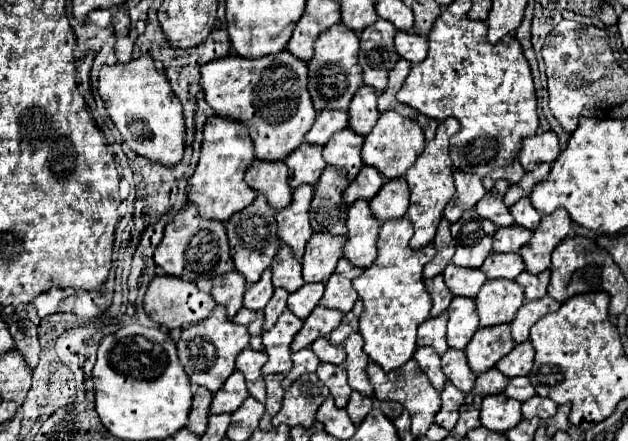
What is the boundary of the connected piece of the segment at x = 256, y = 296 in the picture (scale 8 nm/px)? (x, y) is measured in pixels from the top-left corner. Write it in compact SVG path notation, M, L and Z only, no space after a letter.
M266 269L264 275L262 275L262 279L246 289L244 307L252 309L252 311L262 311L268 305L272 293L274 293L274 287L272 287L272 271Z

